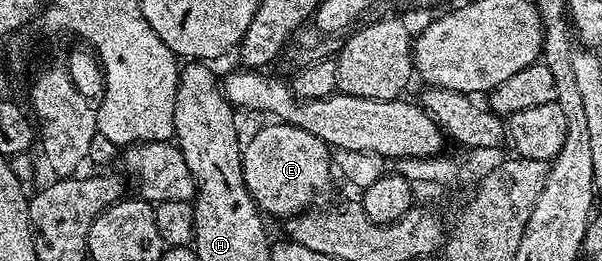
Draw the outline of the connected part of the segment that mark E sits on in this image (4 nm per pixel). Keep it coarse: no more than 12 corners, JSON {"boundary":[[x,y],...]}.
{"boundary":[[268,122],[242,148],[261,213],[291,218],[328,184],[330,149]]}

